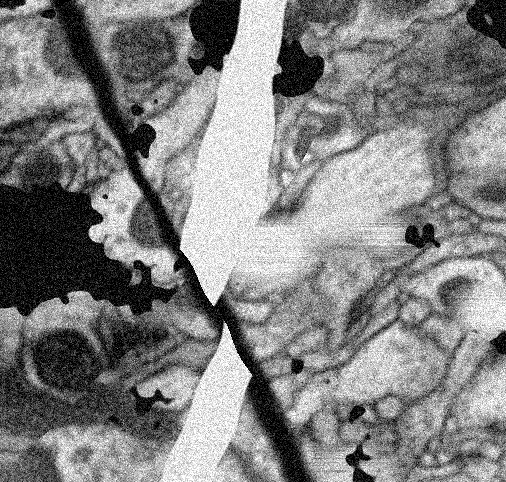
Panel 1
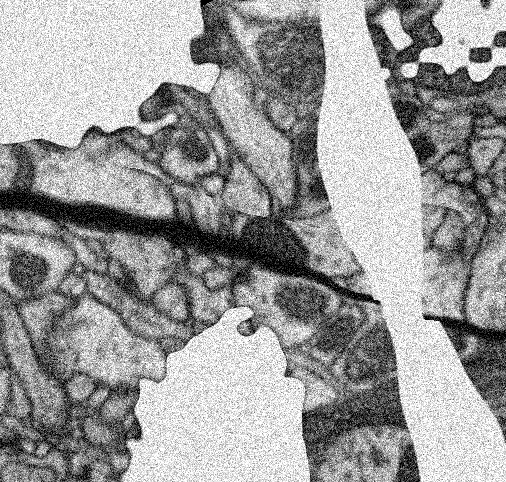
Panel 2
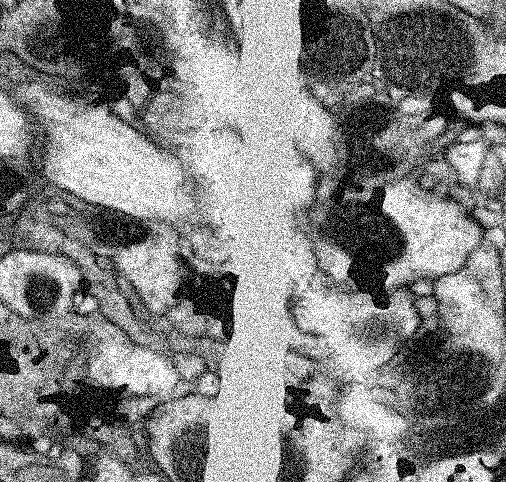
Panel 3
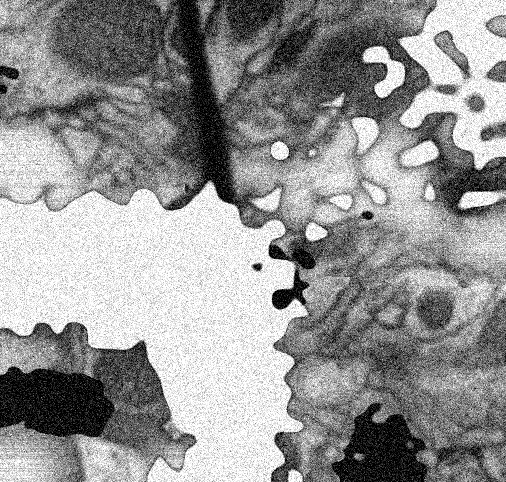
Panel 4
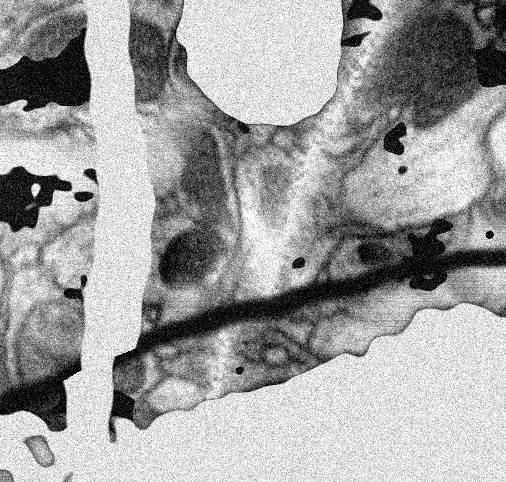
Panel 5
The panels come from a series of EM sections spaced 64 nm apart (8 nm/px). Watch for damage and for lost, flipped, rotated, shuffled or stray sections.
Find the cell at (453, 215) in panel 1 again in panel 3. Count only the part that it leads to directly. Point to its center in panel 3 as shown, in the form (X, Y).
(55, 206)

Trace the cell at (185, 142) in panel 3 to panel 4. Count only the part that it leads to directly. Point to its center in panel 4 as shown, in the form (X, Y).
(265, 153)

